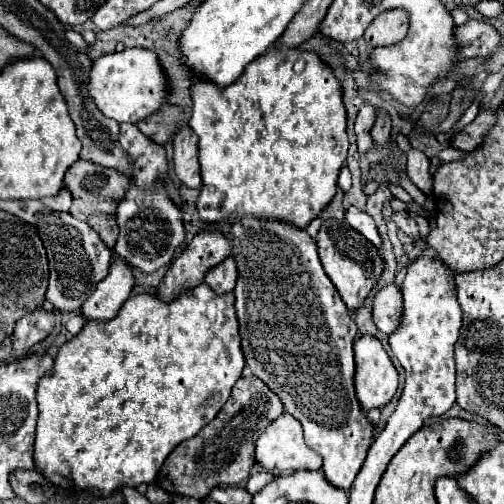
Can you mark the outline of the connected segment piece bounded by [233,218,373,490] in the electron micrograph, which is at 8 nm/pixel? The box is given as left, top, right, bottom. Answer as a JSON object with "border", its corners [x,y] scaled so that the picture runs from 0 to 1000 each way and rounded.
{"border":[[[482,433],[474,444],[462,444],[462,512],[474,536],[462,583],[486,718],[554,786],[565,813],[601,841],[609,885],[641,909],[649,956],[665,968],[692,972],[740,873],[740,841],[716,813],[700,774],[704,635],[649,552],[629,508],[629,484],[605,456],[565,448],[565,440]]]}

